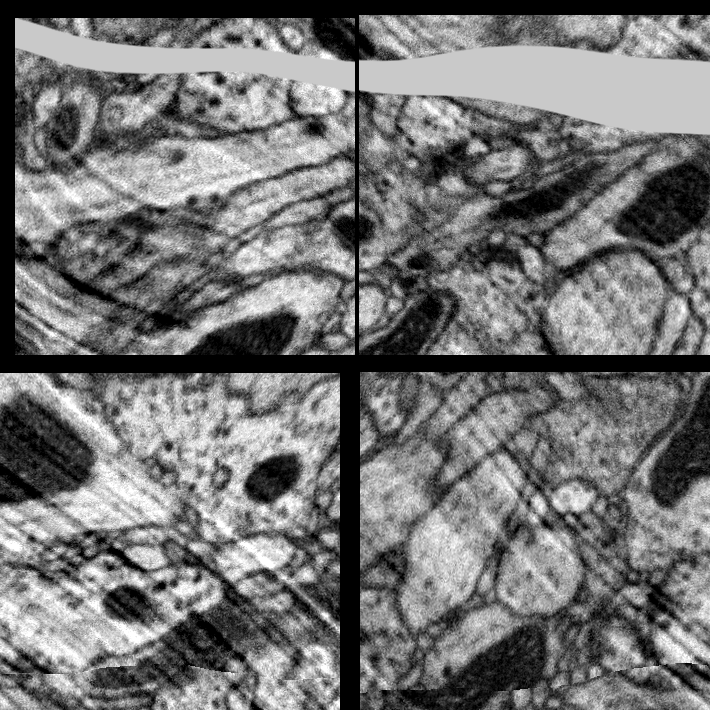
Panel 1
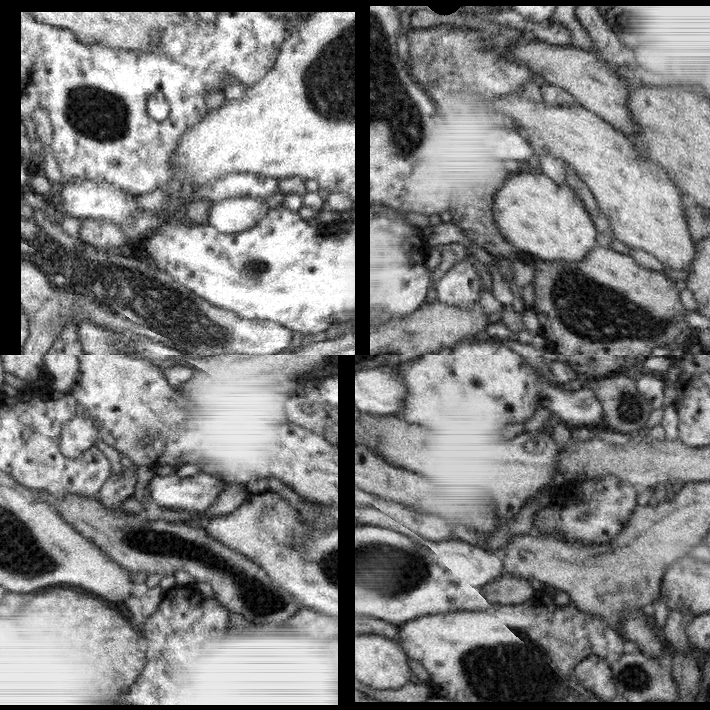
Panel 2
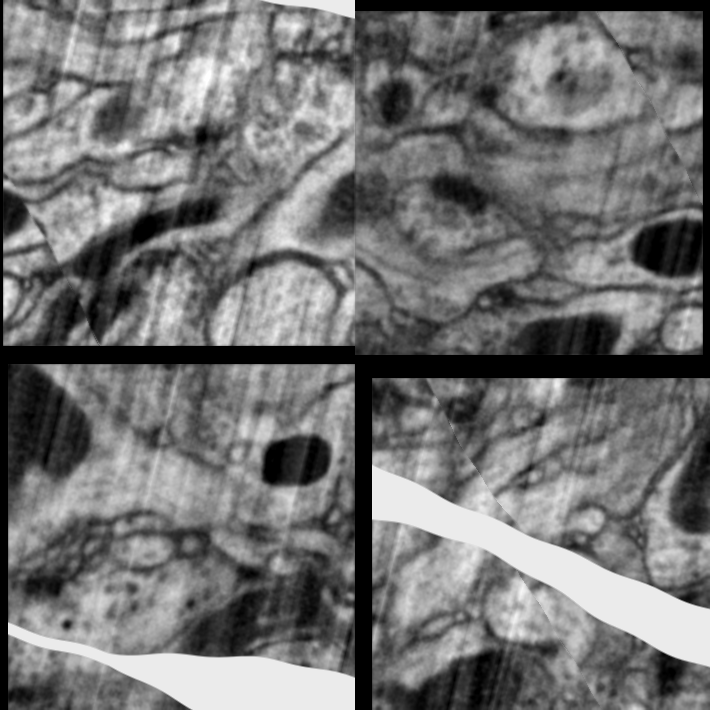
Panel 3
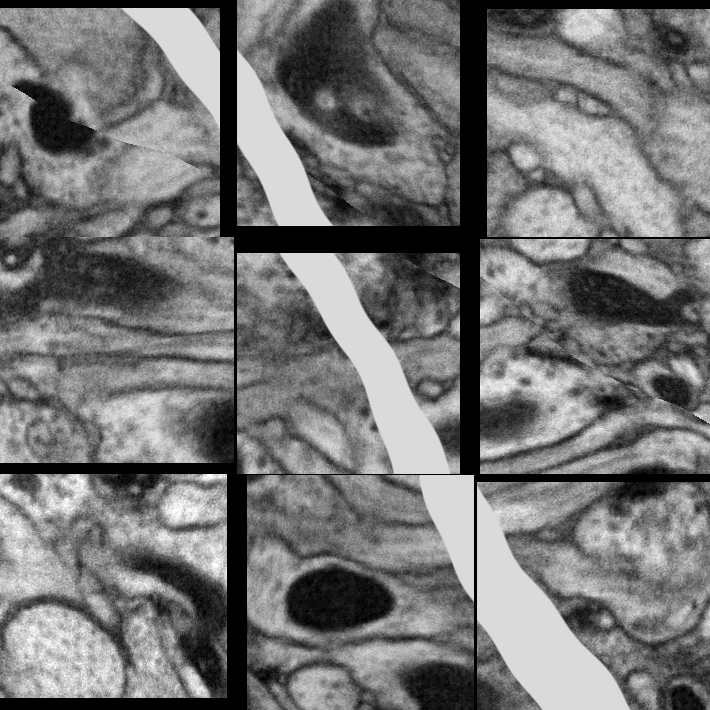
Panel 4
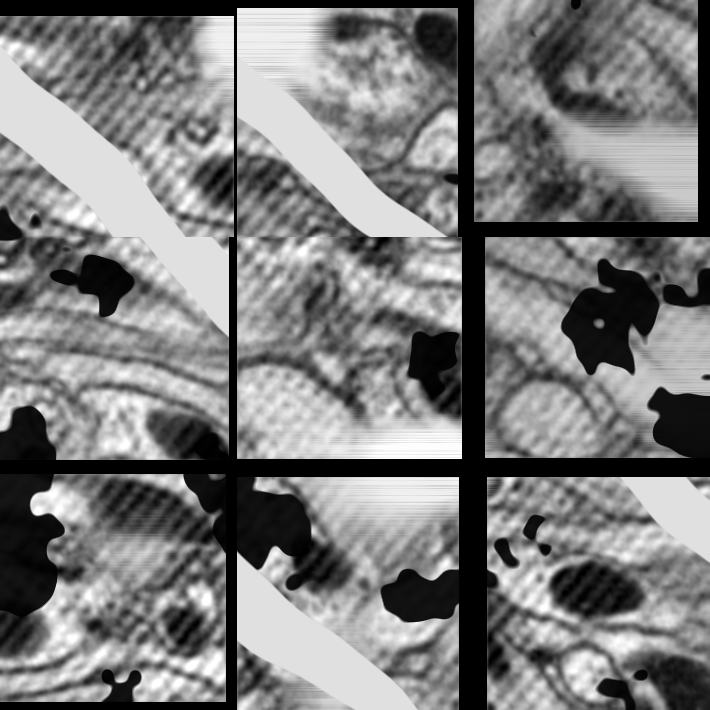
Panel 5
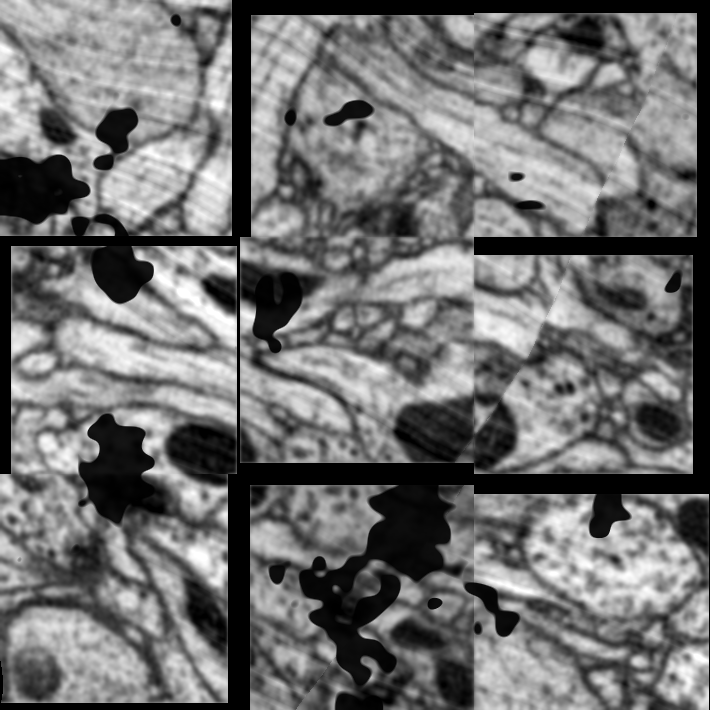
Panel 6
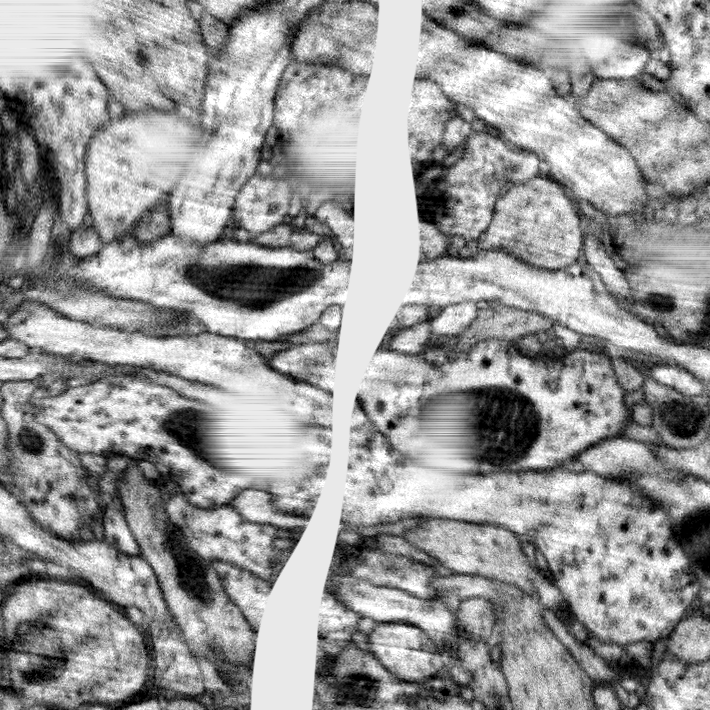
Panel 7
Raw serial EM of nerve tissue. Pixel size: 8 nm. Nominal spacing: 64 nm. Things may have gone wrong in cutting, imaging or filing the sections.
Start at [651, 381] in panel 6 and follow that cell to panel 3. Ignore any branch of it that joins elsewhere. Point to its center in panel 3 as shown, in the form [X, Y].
[378, 71]

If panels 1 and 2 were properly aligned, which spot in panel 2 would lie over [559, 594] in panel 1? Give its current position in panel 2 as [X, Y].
[527, 234]

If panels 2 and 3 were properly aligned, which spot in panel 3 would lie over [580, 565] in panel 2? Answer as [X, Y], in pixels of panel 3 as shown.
[459, 270]

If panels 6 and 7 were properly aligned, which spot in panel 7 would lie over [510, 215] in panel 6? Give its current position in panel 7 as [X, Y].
[558, 198]

